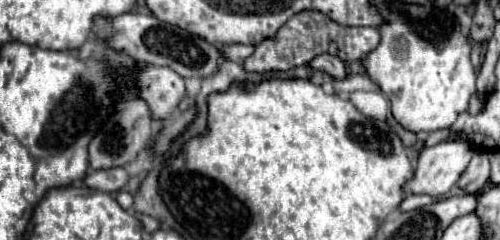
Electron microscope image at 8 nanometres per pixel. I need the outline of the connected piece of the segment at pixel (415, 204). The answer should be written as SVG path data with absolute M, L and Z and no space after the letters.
M407 195L401 205L399 205L399 211L413 211L413 209L419 209L427 203L433 203L435 199L433 197L425 197L425 195Z

